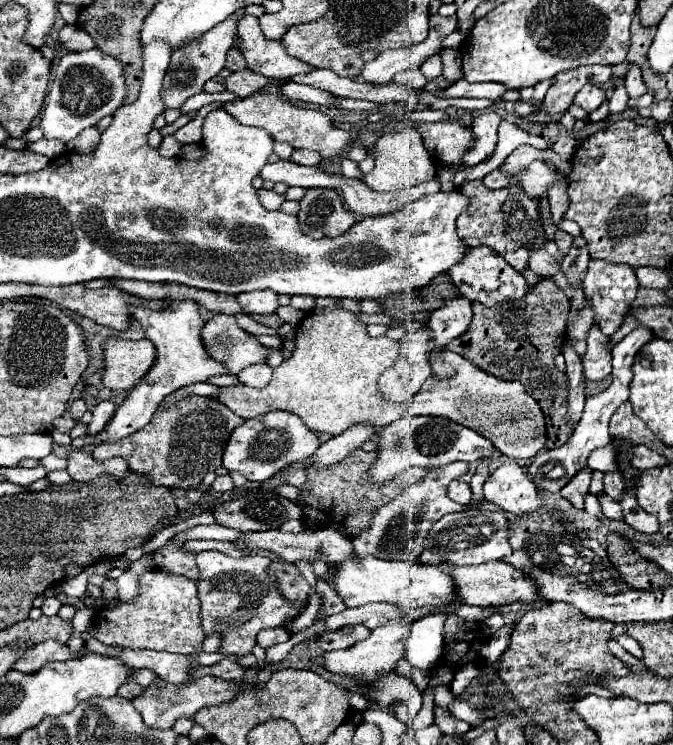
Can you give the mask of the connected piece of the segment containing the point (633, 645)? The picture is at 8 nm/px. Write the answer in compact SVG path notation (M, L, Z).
M618 635L616 641L618 641L618 643L620 643L620 645L630 653L630 655L642 659L642 649L640 649L640 645L638 645L632 637L628 637L628 635Z

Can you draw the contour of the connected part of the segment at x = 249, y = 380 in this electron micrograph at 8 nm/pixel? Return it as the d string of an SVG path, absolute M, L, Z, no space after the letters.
M266 363L250 365L248 369L242 369L238 373L238 379L240 379L240 383L246 383L250 387L264 387L272 379L272 367L268 367Z

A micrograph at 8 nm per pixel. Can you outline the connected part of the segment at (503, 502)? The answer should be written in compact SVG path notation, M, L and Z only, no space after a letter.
M506 461L486 479L484 497L514 515L526 515L540 507L536 485L516 461Z

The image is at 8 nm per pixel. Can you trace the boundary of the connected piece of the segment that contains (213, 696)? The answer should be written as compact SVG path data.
M210 675L192 681L192 685L172 685L172 683L162 681L158 677L156 683L152 683L150 687L144 687L144 691L134 699L134 703L136 703L136 709L140 711L140 715L144 717L144 723L148 727L152 727L152 729L170 729L178 717L192 717L202 707L230 701L240 687L250 687L250 685L244 683L244 681L240 681L240 683L224 681L224 679L210 677Z

